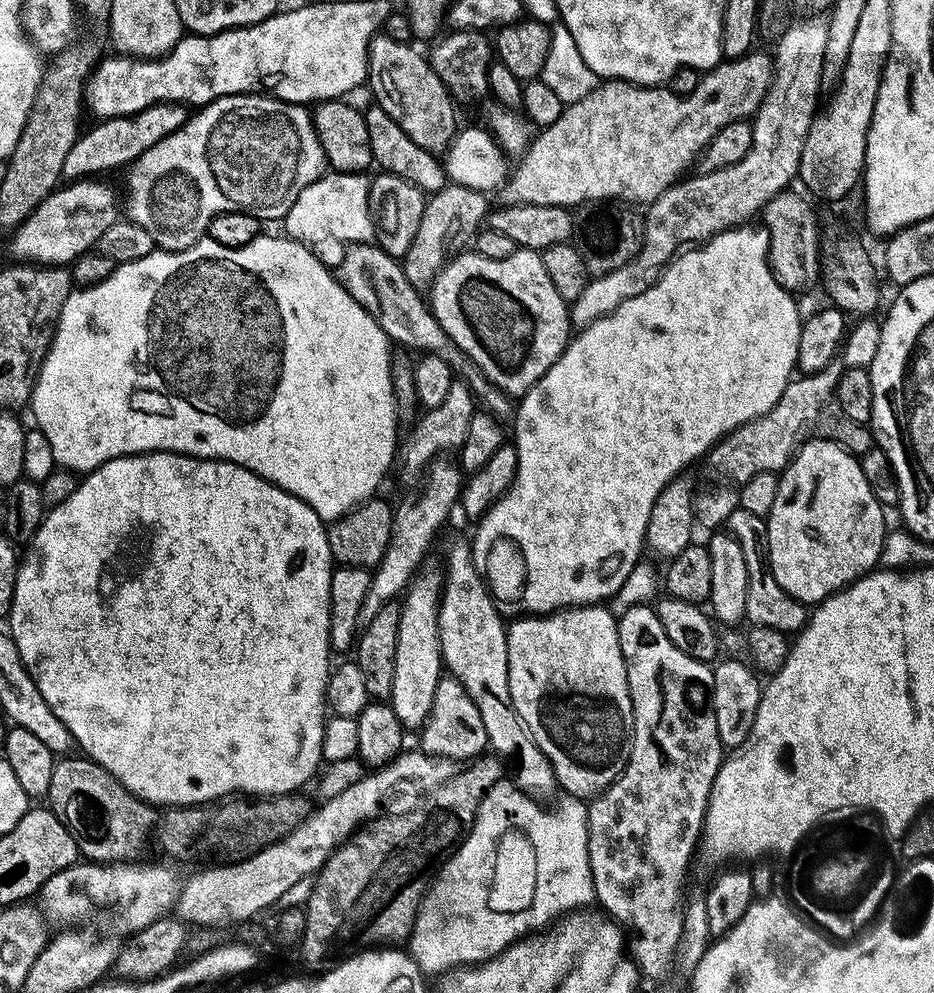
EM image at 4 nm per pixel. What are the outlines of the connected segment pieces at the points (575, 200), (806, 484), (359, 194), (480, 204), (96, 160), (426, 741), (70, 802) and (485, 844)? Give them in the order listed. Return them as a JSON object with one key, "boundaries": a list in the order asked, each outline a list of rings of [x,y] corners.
{"boundaries":[[[[753,50],[740,60],[724,60],[705,71],[689,96],[679,96],[668,86],[631,84],[629,80],[609,79],[597,83],[596,89],[586,94],[586,98],[567,105],[558,122],[535,133],[537,136],[523,153],[524,161],[516,177],[505,179],[495,191],[495,203],[503,208],[522,204],[575,208],[591,200],[625,200],[628,206],[653,204],[689,171],[687,168],[691,164],[693,167],[697,163],[704,147],[722,130],[722,126],[730,126],[735,120],[748,120],[759,110],[773,75],[773,57]]],[[[805,440],[779,478],[778,494],[766,517],[770,570],[790,598],[815,606],[879,565],[886,508],[874,498],[859,459],[829,440]]],[[[325,171],[298,198],[294,198],[294,206],[282,217],[283,231],[293,240],[302,244],[317,246],[327,240],[341,240],[347,246],[357,242],[368,242],[373,239],[372,219],[368,210],[369,177],[351,172]]],[[[451,182],[445,183],[442,190],[431,193],[425,199],[422,222],[418,222],[418,234],[414,234],[414,242],[410,242],[410,250],[401,261],[407,280],[417,290],[427,289],[440,275],[445,264],[467,245],[464,243],[467,240],[469,243],[475,237],[490,211],[488,200],[485,193]]],[[[159,103],[150,106],[148,109],[139,110],[137,113],[129,116],[118,116],[112,119],[101,119],[96,125],[97,128],[92,128],[79,135],[77,141],[74,142],[73,149],[70,154],[66,155],[63,175],[68,178],[86,178],[90,172],[106,172],[110,168],[118,168],[131,165],[132,161],[137,160],[143,152],[150,150],[150,146],[154,146],[163,136],[168,136],[174,130],[178,130],[183,124],[188,121],[190,112],[182,103]]],[[[447,674],[441,675],[438,690],[434,690],[434,706],[430,706],[430,714],[419,728],[418,736],[419,751],[457,762],[471,762],[488,748],[486,726],[482,714],[478,714],[478,706],[474,706],[474,698],[466,694],[462,682]]],[[[80,754],[57,759],[46,804],[70,830],[80,856],[98,864],[139,861],[148,844],[148,835],[151,832],[153,835],[158,824],[158,812],[153,805],[126,790],[101,764]]],[[[512,782],[495,784],[492,790],[486,794],[486,798],[482,798],[482,806],[478,810],[476,821],[472,824],[468,835],[464,837],[463,844],[444,863],[444,867],[435,873],[428,891],[424,894],[424,900],[420,903],[420,911],[416,914],[412,934],[406,941],[406,951],[415,960],[421,973],[440,972],[436,974],[448,974],[465,966],[484,964],[488,960],[494,959],[500,952],[507,950],[509,946],[518,942],[523,936],[531,936],[532,933],[549,927],[561,916],[568,915],[569,912],[587,909],[595,901],[594,878],[590,874],[590,854],[588,853],[588,804],[583,799],[565,795],[564,801],[552,813],[548,813],[543,812],[531,798],[533,799],[527,791],[521,790]]]]}

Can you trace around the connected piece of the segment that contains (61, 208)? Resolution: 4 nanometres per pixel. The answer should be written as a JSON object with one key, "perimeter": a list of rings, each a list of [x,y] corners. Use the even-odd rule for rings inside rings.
{"perimeter":[[[72,182],[69,188],[54,191],[15,229],[12,252],[17,261],[37,266],[68,266],[95,245],[96,239],[117,219],[118,196],[116,200],[116,192],[108,184],[86,183],[90,182]]]}

